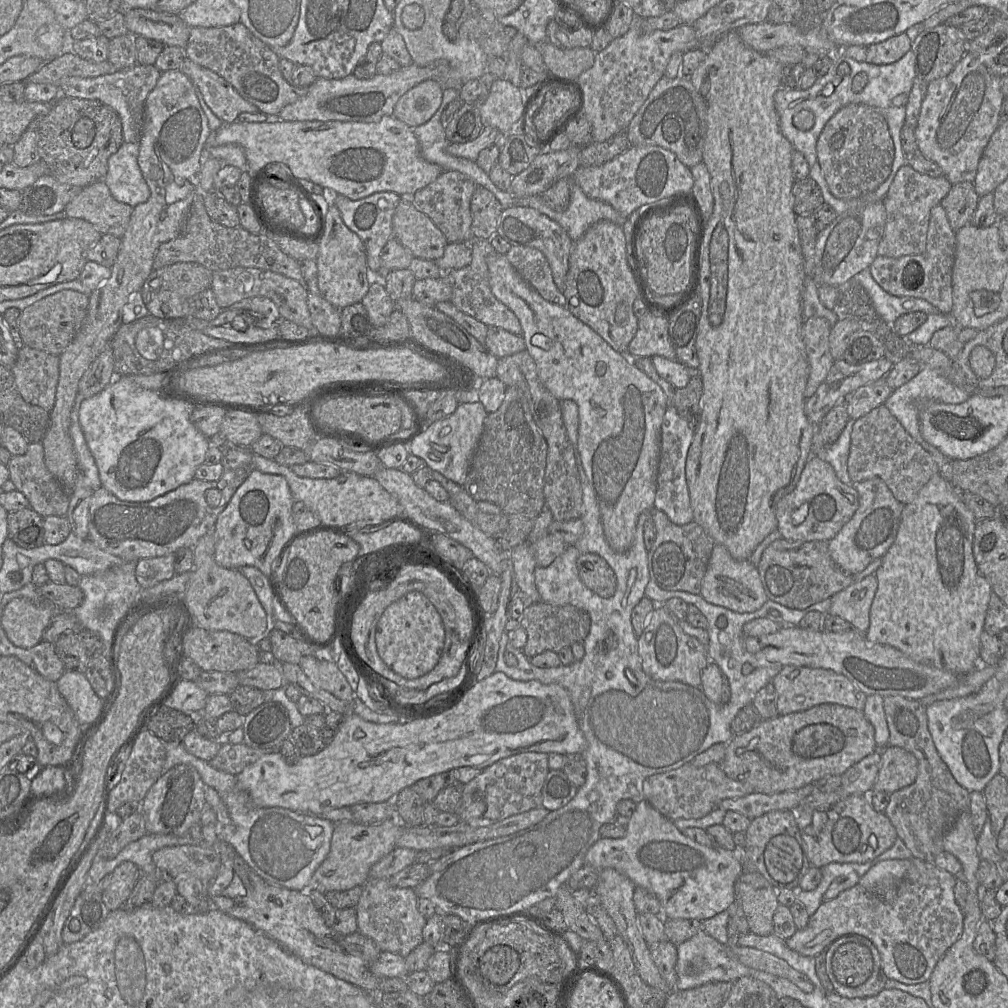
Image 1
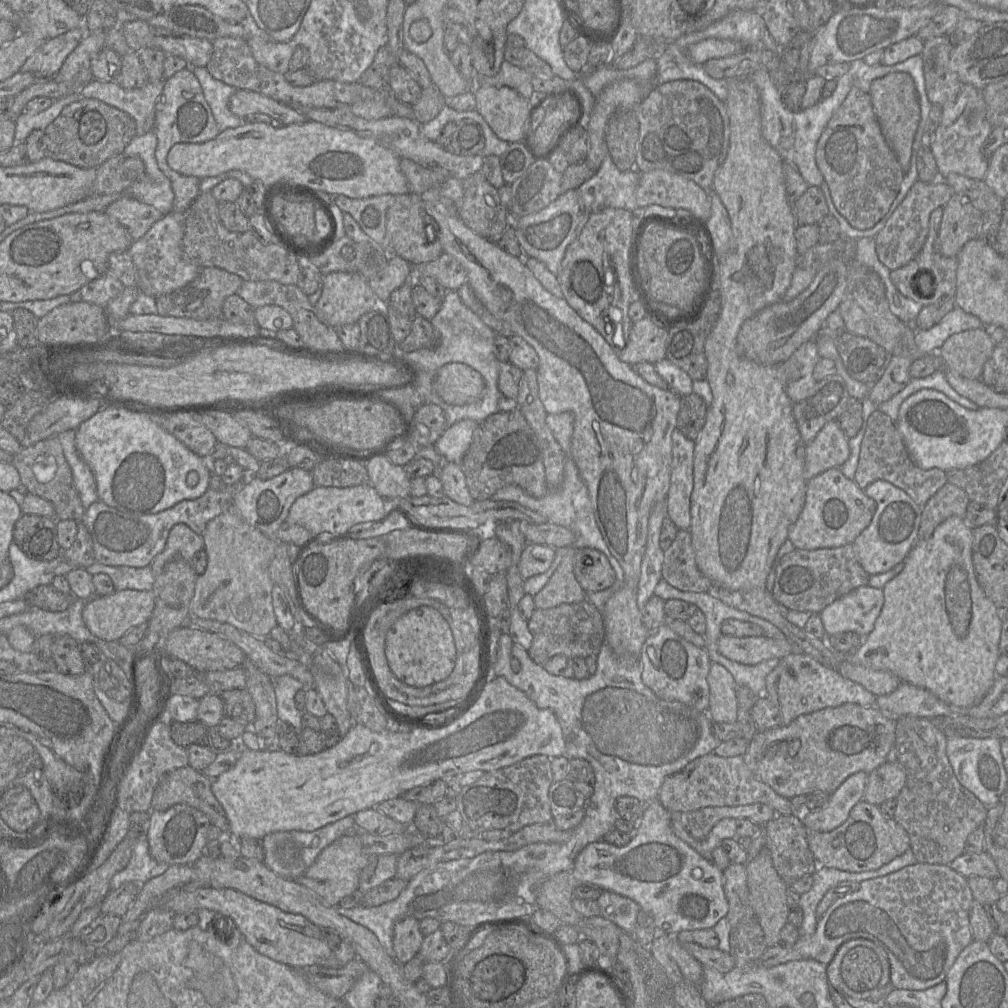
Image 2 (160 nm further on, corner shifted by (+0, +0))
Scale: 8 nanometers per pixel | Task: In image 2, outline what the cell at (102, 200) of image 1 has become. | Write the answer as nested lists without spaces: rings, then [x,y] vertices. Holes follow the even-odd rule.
[[[125,193],[104,212],[122,225],[133,241],[140,240],[156,222],[165,216],[153,206],[139,202]]]

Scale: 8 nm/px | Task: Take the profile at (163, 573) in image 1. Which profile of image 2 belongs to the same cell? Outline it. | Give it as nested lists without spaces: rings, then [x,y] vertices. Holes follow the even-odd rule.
[[[175,524],[170,530],[166,546],[150,564],[154,575],[157,576],[165,565],[175,558],[190,561],[193,555],[204,549],[202,534],[196,534],[186,524]]]

